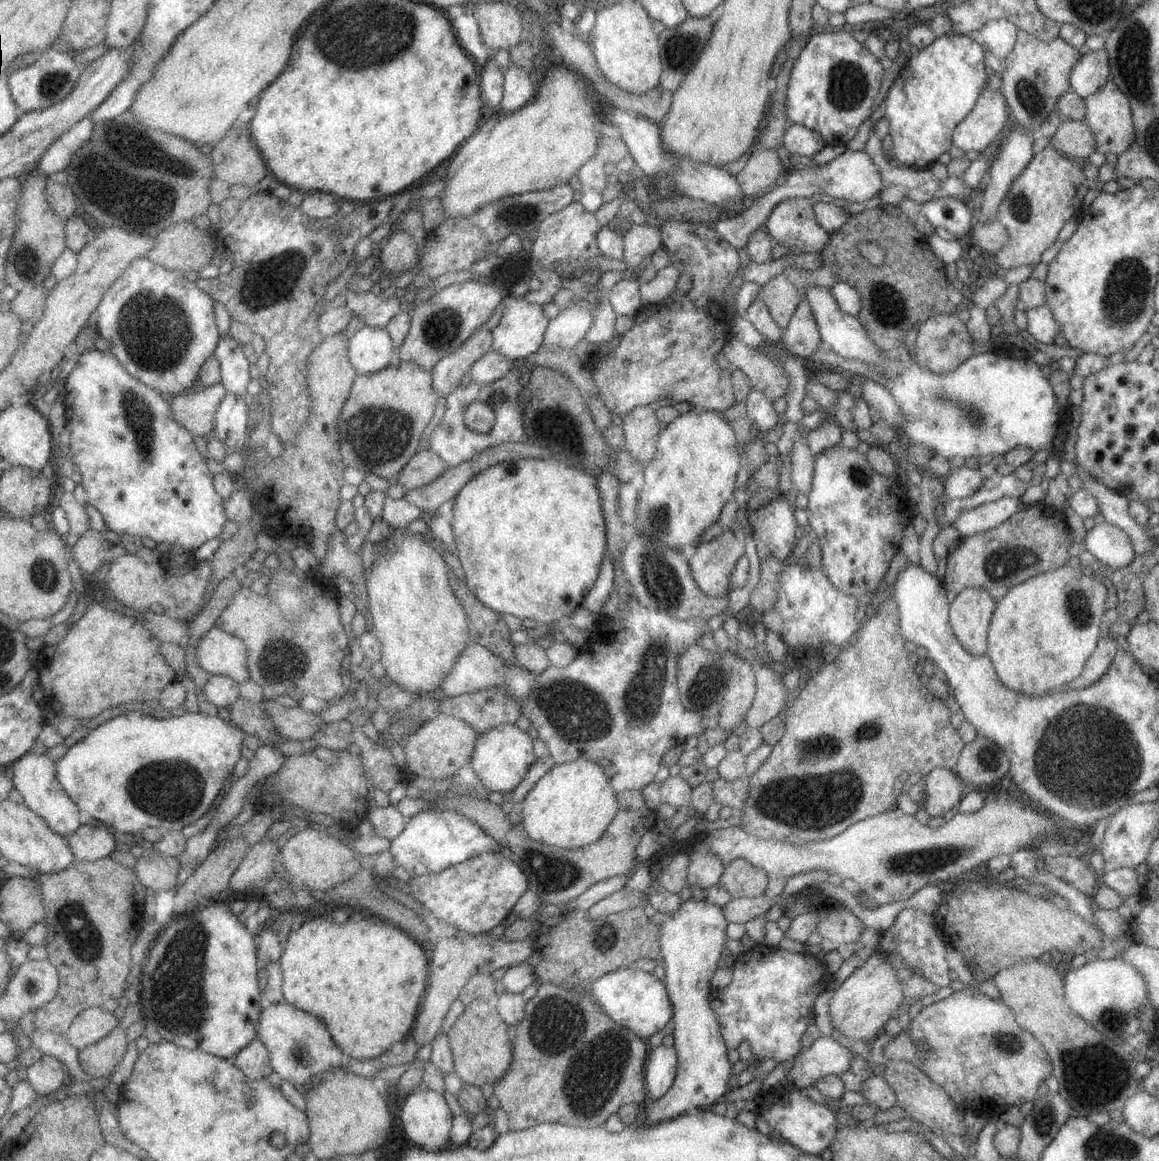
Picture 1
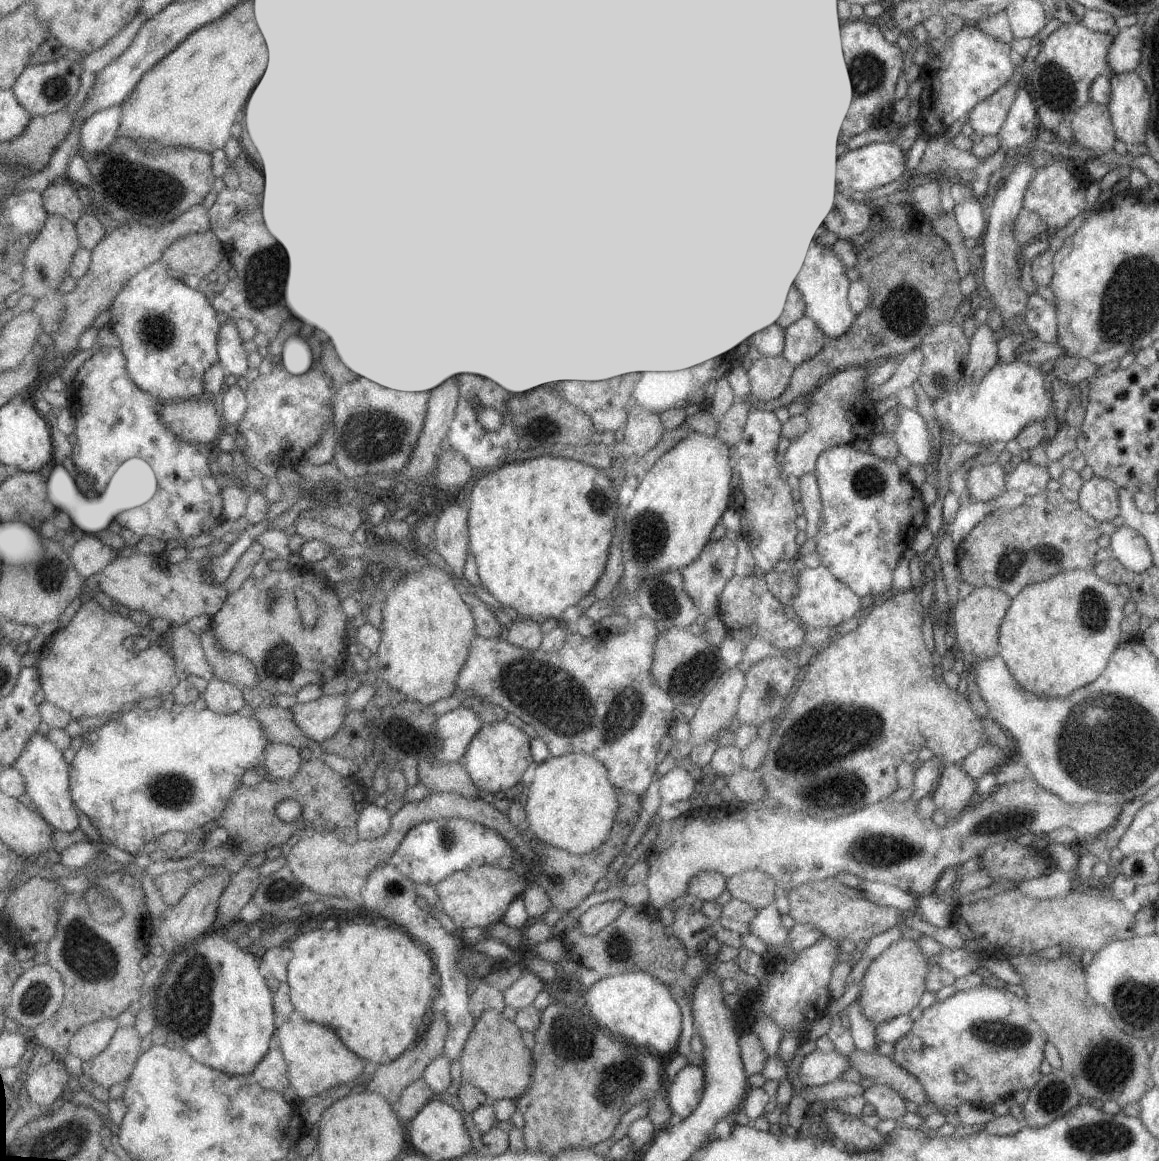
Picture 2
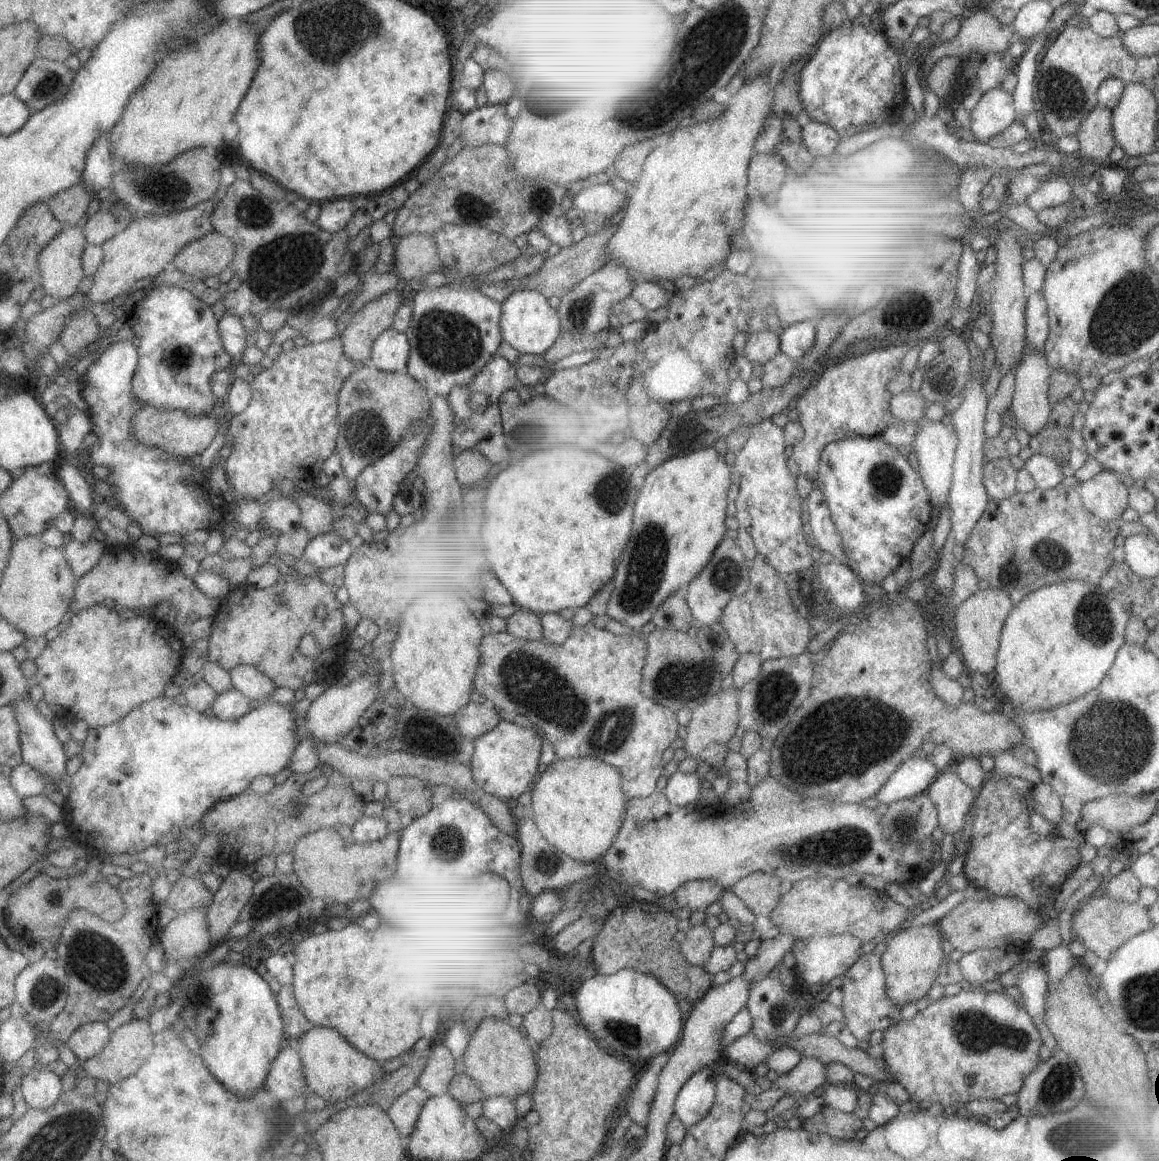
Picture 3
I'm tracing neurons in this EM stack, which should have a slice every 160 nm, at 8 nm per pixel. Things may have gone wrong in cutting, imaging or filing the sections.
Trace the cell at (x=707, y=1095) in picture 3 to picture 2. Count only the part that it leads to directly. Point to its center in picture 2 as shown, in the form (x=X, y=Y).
(x=685, y=1092)

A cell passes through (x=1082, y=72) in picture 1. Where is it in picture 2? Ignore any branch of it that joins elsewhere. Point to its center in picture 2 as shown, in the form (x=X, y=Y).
(x=1123, y=57)

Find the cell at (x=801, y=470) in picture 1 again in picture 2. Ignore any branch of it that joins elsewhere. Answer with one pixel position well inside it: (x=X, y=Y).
(x=809, y=494)

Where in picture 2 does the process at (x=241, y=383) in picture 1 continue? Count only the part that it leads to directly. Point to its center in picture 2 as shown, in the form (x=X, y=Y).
(x=232, y=353)

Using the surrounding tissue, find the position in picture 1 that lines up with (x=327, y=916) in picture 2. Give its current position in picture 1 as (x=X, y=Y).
(x=328, y=913)

